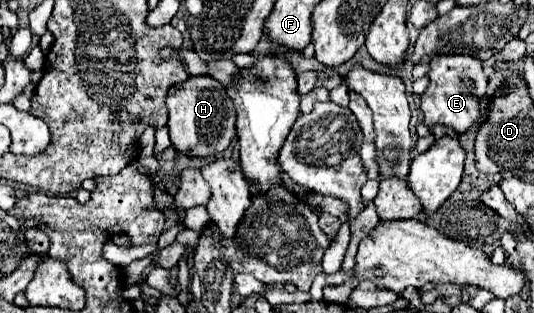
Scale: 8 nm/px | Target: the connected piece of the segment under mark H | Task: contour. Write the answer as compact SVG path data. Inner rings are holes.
M189 77L167 95L169 137L177 153L187 157L211 157L223 153L235 135L235 107L227 91L213 77Z

